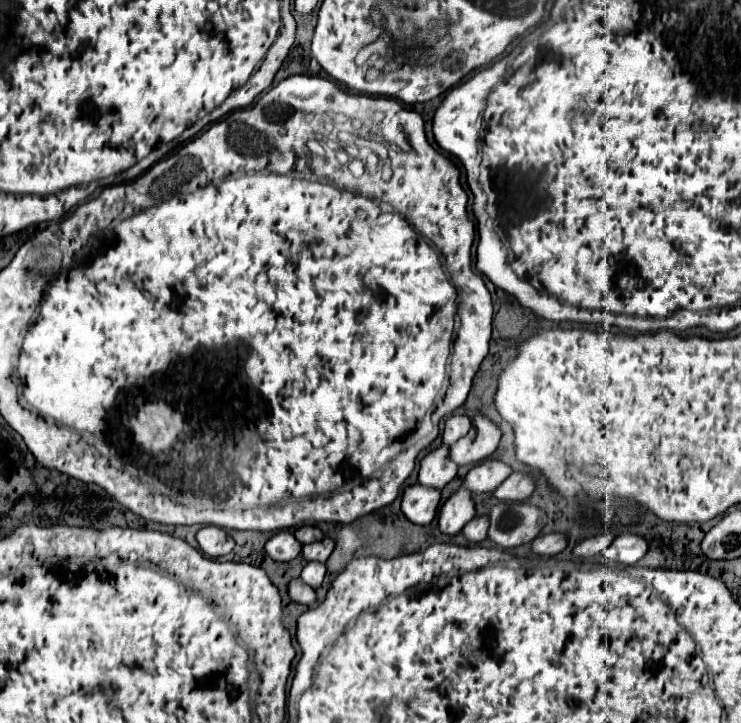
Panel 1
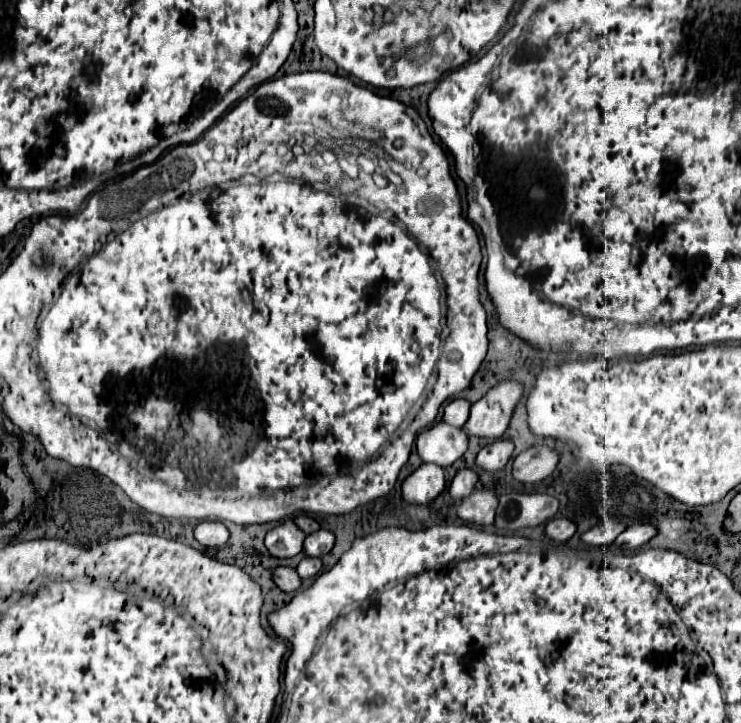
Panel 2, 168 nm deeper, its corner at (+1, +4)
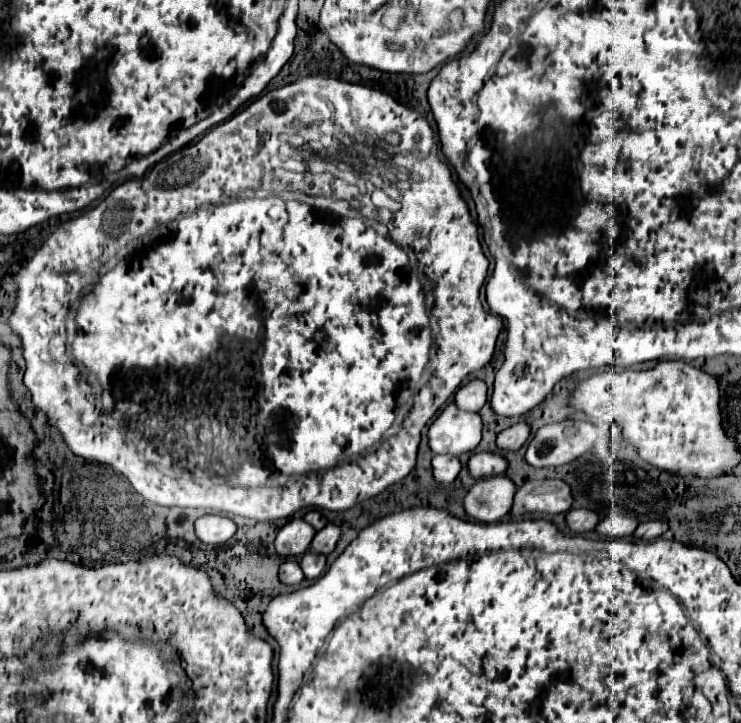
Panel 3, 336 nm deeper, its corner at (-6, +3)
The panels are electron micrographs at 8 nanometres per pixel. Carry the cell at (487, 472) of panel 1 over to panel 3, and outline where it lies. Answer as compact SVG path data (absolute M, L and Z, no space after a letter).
M516 423L508 429L504 429L496 437L496 445L504 451L518 451L524 445L524 441L528 439L528 435L530 435L530 427L526 423Z

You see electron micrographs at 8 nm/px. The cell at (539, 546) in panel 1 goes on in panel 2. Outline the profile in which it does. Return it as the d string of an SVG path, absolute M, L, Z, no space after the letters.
M551 518L545 526L545 532L555 542L567 542L575 534L577 526L567 518Z

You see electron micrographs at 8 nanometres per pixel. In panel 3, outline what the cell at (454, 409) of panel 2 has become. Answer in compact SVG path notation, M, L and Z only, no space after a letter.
M470 381L468 385L460 387L460 391L454 397L454 403L458 409L462 411L470 411L470 413L478 413L482 409L482 405L486 403L486 383L484 381Z

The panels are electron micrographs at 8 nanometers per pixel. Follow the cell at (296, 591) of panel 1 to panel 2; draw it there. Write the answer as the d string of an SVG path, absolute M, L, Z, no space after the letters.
M277 566L273 570L273 582L283 590L283 592L295 592L301 586L301 578L295 568L289 566Z

